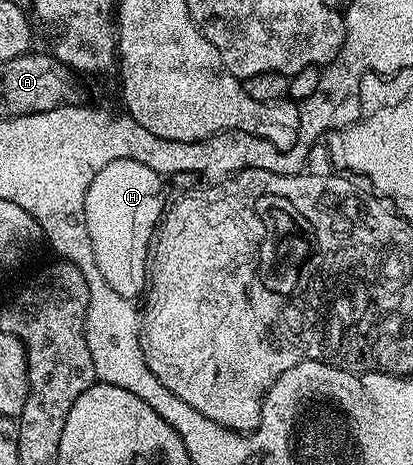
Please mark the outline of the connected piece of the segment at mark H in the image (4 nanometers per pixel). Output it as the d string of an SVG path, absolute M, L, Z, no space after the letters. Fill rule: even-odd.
M112 160L96 172L84 196L82 220L88 228L88 238L100 276L104 276L104 280L108 280L120 296L131 300L141 299L148 286L148 259L168 206L162 195L162 182L163 175L148 168L148 164L140 164L140 160Z

